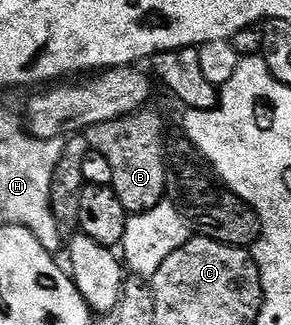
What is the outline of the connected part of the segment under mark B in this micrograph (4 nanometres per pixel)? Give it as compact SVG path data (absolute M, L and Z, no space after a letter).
M142 108L136 114L125 114L122 118L90 126L83 136L91 150L107 156L107 161L111 163L113 191L129 215L147 212L163 201L167 194L165 122L153 108Z

